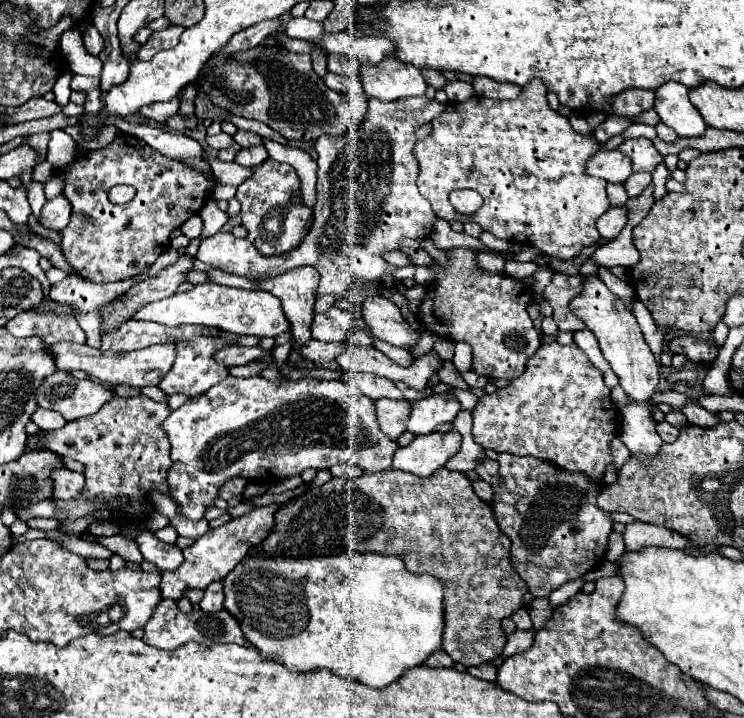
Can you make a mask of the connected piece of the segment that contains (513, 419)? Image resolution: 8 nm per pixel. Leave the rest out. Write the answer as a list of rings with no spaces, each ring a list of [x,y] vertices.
[[[550,343],[542,345],[542,351],[536,351],[526,371],[512,379],[508,387],[498,389],[492,395],[486,395],[478,401],[476,409],[472,411],[474,417],[474,441],[482,447],[494,449],[496,453],[514,453],[514,455],[532,455],[538,459],[548,459],[558,467],[570,471],[588,473],[594,479],[602,479],[604,469],[612,463],[610,455],[610,441],[616,437],[616,423],[618,423],[618,409],[610,401],[610,389],[604,385],[602,373],[588,361],[586,353],[580,351],[576,345],[560,345]]]

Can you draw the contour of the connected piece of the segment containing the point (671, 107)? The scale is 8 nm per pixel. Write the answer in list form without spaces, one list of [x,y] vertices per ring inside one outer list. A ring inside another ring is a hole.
[[[664,83],[656,89],[654,109],[680,137],[700,137],[706,131],[704,119],[688,99],[688,89],[680,83]]]

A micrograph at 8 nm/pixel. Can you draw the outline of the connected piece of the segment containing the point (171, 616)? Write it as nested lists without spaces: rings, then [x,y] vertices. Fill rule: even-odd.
[[[172,599],[160,601],[160,605],[156,607],[156,613],[148,621],[148,625],[144,627],[144,641],[154,645],[154,647],[166,649],[166,651],[174,651],[174,649],[178,649],[180,645],[184,645],[188,641],[196,641],[200,645],[238,643],[238,645],[248,647],[248,639],[244,637],[244,633],[240,629],[240,623],[226,609],[220,609],[218,613],[204,613],[202,609],[196,609],[192,613],[182,613],[176,607],[176,601],[172,601]]]

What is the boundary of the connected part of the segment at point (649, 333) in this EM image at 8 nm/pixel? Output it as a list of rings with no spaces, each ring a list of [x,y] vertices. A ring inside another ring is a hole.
[[[636,301],[634,307],[636,307],[634,309],[634,317],[636,317],[636,321],[638,321],[638,325],[640,325],[642,333],[644,333],[644,339],[648,343],[648,347],[652,349],[654,355],[660,355],[662,353],[662,345],[664,345],[664,331],[656,325],[656,321],[652,319],[652,315],[646,309],[644,303]]]

